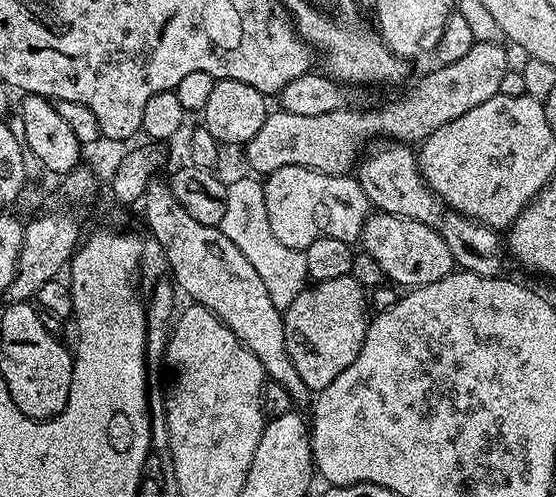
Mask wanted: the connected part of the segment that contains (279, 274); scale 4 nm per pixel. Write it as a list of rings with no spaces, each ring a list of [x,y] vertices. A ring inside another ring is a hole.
[[[236,180],[228,184],[226,194],[226,214],[222,214],[220,231],[246,254],[250,266],[258,270],[258,278],[266,282],[266,290],[270,294],[270,302],[281,310],[285,310],[310,284],[306,270],[306,258],[299,248],[291,248],[274,235],[270,230],[270,218],[266,214],[266,194],[263,183],[256,180]]]

